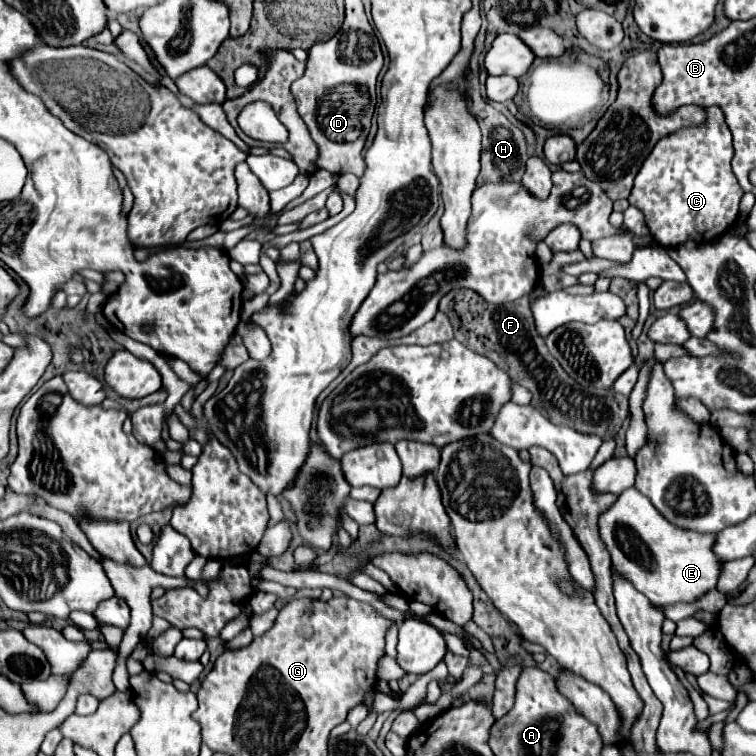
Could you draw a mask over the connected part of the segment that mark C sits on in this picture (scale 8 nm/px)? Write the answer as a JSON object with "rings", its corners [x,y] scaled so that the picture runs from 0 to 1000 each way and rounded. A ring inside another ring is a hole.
{"rings":[[[935,142],[933,149],[935,149],[933,163],[922,168],[898,171],[869,187],[858,208],[851,213],[851,221],[843,229],[840,245],[832,258],[832,269],[851,279],[853,295],[874,327],[896,327],[906,319],[922,319],[922,321],[946,319],[978,287],[978,269],[985,253],[975,242],[975,234],[967,224],[970,181],[951,142]]]}

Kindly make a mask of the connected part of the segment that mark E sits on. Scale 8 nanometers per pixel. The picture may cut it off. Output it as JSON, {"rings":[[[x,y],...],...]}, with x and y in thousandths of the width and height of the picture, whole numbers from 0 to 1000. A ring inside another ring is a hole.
{"rings":[[[840,644],[827,647],[824,655],[816,657],[816,665],[795,679],[792,702],[808,734],[811,755],[821,755],[864,800],[919,795],[948,771],[954,745],[940,729],[946,708],[890,697]]]}

